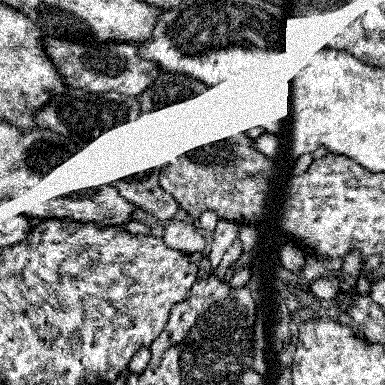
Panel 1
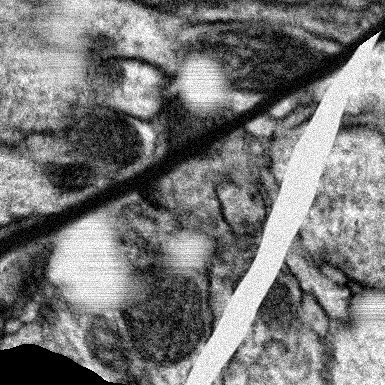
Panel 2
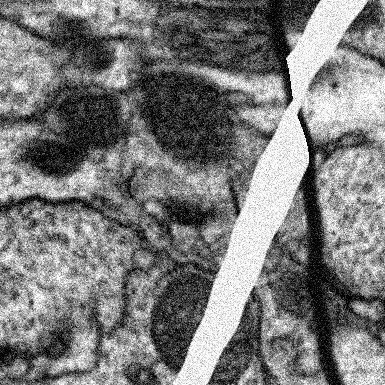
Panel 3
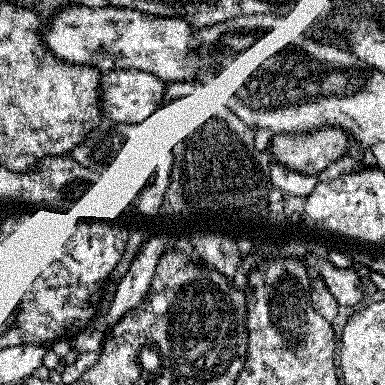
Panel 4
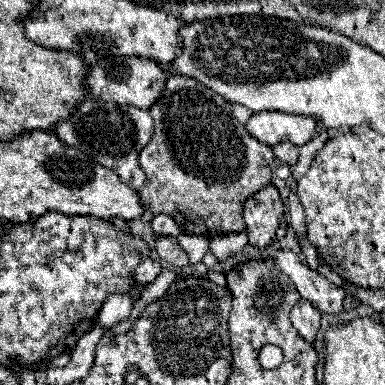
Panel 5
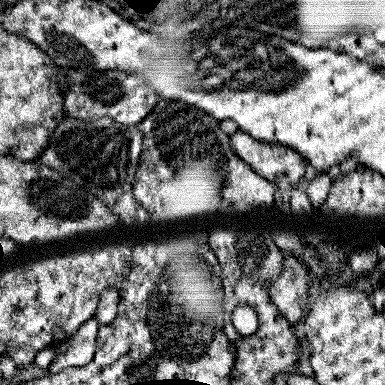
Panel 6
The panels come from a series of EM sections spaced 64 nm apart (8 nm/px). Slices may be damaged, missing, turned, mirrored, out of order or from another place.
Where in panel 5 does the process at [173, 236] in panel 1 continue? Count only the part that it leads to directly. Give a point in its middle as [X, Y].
[169, 252]

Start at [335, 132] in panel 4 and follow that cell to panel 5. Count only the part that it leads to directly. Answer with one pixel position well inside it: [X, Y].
[269, 129]

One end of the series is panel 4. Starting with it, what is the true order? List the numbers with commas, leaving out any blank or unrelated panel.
4, 2, 5, 3, 6, 1

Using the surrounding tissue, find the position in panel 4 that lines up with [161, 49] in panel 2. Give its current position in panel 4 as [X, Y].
[158, 57]

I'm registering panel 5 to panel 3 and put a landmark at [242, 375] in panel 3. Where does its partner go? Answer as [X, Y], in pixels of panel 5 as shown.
[213, 370]

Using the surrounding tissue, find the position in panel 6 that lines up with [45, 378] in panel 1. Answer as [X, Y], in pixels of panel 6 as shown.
[12, 339]

